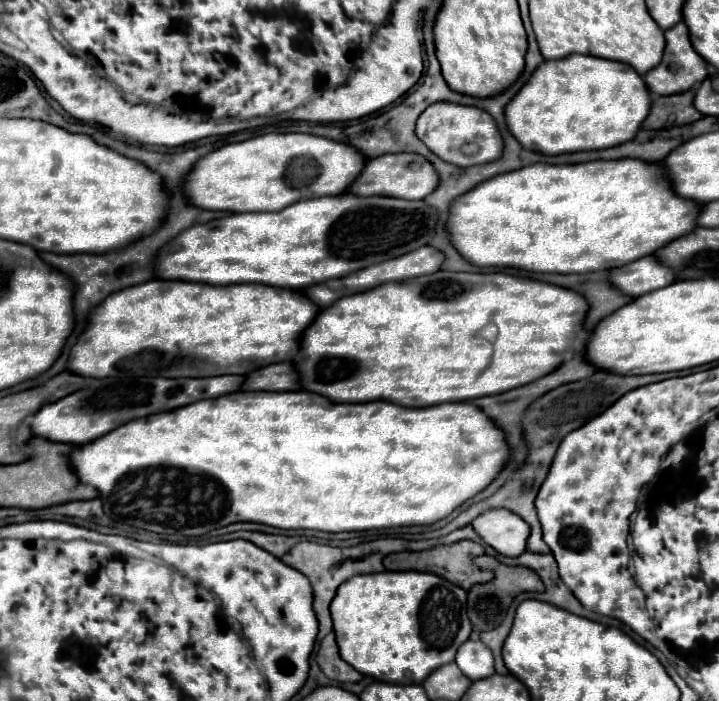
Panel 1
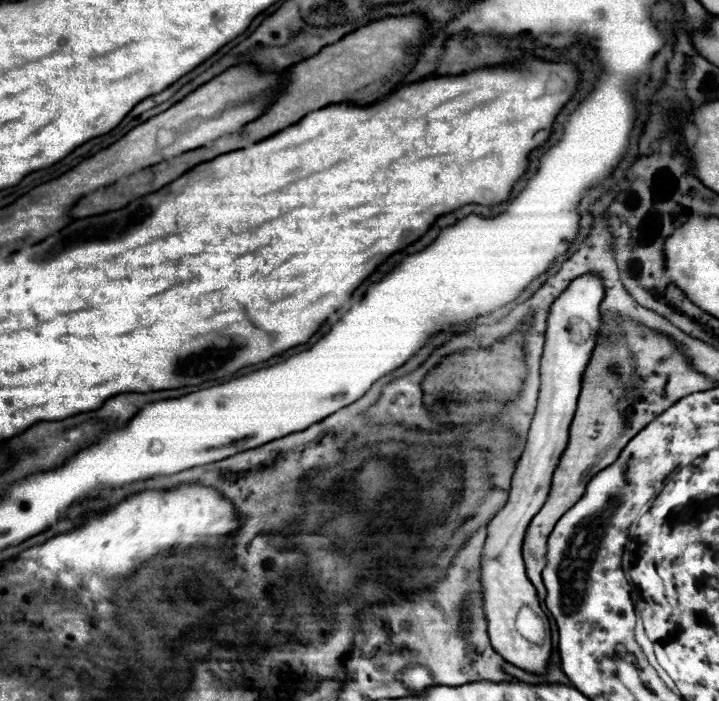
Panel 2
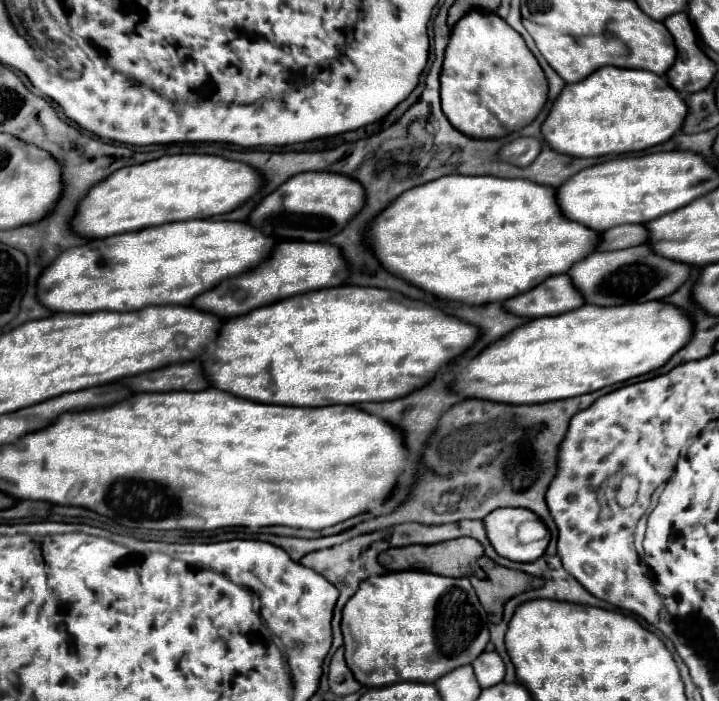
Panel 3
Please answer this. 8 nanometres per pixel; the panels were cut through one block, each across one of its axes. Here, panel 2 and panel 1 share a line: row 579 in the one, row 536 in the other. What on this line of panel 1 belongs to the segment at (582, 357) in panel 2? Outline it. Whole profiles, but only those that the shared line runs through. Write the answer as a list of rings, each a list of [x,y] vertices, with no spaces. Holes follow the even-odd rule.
[[[488,510],[472,522],[486,544],[504,556],[518,556],[526,550],[530,526],[510,510]]]

